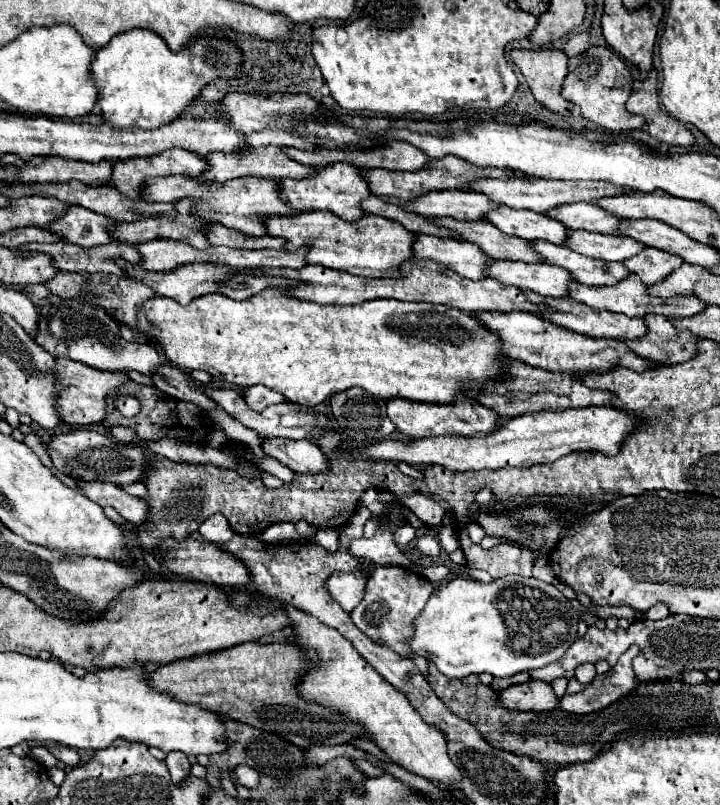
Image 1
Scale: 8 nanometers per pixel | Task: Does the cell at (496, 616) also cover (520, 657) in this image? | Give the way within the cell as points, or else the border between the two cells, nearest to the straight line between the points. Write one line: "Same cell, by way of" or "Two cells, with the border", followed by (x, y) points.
Same cell, by way of (490, 662)

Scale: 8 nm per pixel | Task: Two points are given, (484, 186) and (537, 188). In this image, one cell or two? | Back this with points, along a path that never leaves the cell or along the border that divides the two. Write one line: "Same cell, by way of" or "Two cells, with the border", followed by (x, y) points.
Same cell, by way of (510, 189)

